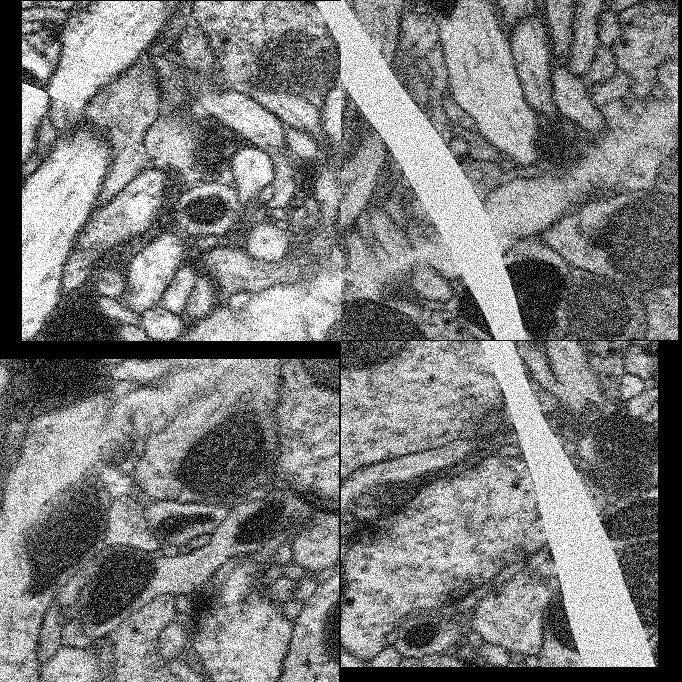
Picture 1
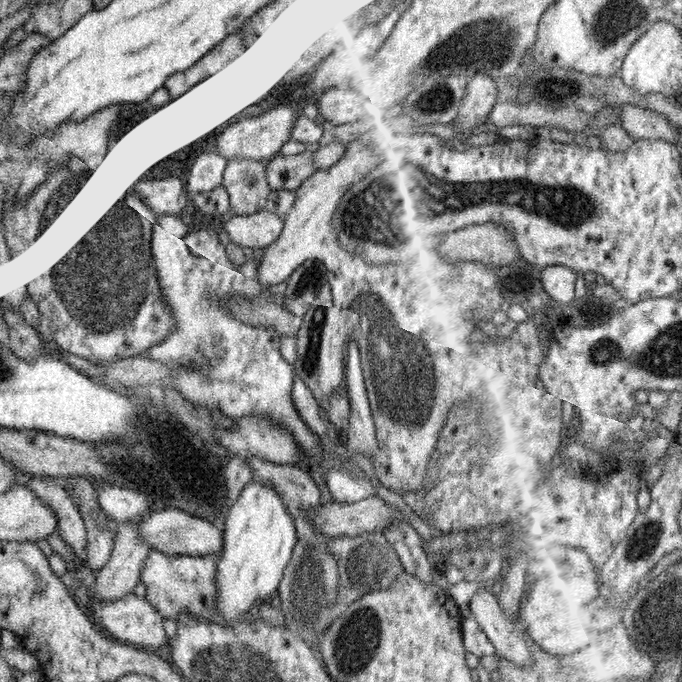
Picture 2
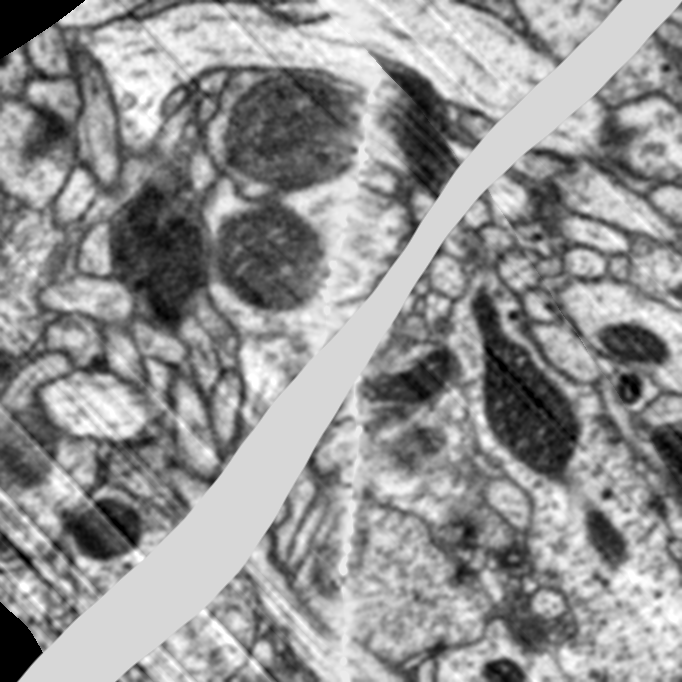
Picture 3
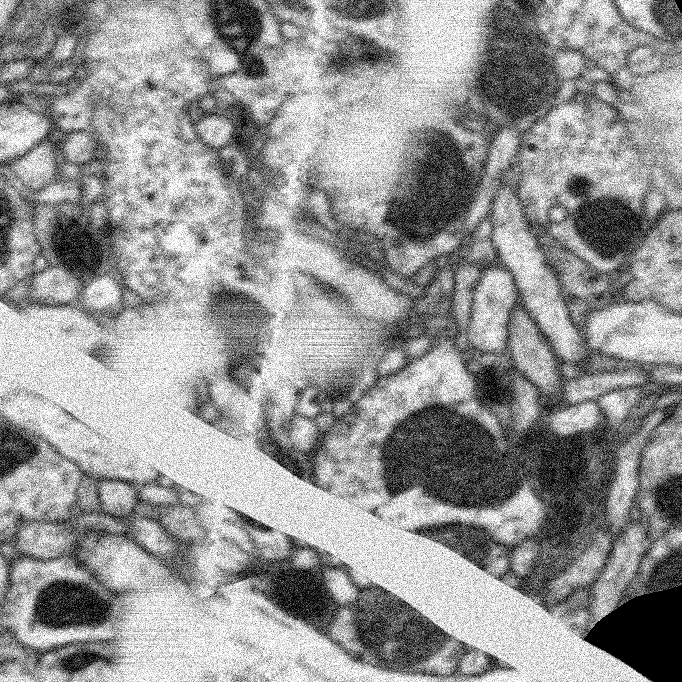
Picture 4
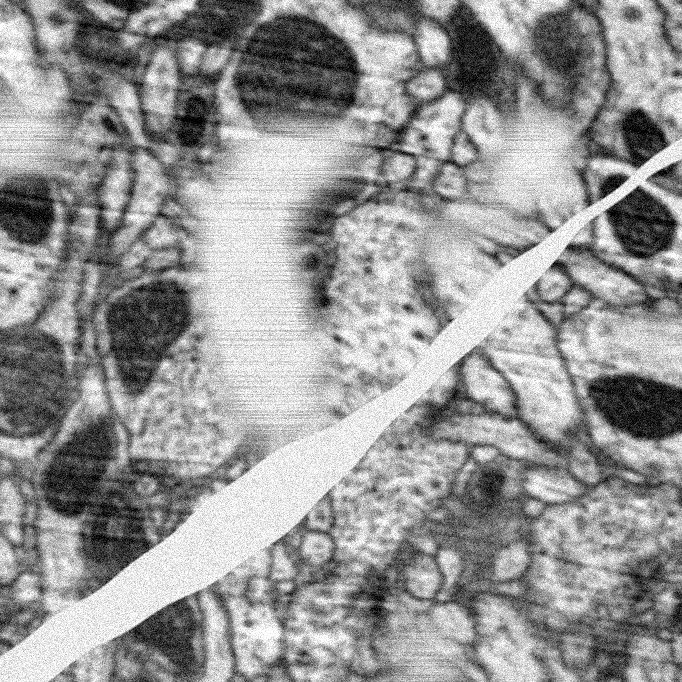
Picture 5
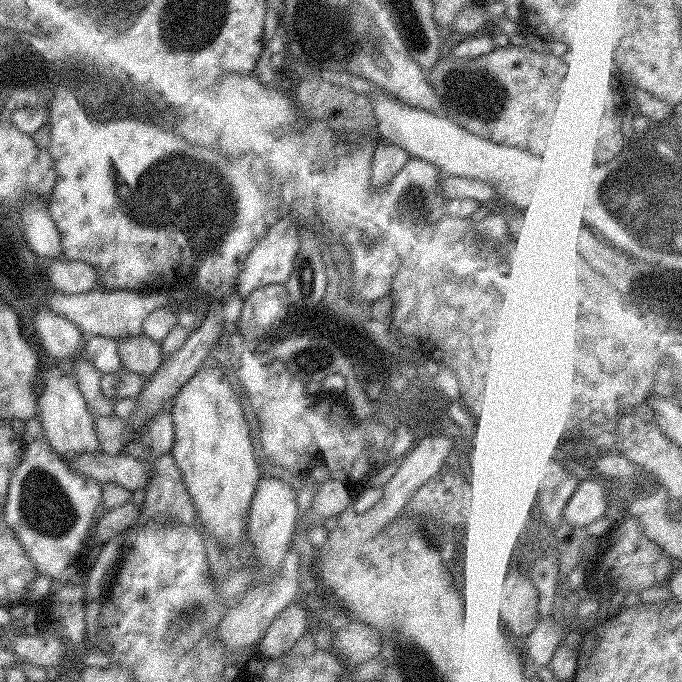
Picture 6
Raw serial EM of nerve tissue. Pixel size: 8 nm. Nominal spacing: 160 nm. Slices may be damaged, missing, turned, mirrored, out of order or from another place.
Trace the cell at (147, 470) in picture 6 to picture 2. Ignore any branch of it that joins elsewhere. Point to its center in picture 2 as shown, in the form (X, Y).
(338, 105)

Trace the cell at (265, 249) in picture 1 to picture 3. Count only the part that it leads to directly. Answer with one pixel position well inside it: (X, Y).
(446, 275)

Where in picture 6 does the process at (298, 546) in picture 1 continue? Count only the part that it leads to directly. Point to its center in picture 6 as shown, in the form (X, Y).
(588, 503)

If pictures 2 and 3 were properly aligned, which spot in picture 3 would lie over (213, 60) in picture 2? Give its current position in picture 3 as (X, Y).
(545, 176)

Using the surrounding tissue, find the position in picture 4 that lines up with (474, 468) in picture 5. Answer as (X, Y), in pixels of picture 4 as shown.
(103, 264)

